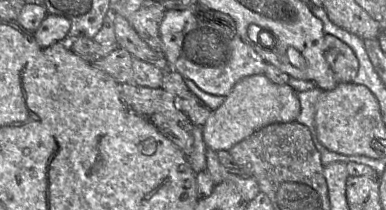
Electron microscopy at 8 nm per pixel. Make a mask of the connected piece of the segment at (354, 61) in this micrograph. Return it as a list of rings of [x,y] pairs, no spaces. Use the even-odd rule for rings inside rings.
[[[325,34],[324,56],[338,84],[353,82],[358,73],[359,61],[351,47],[335,36]]]

